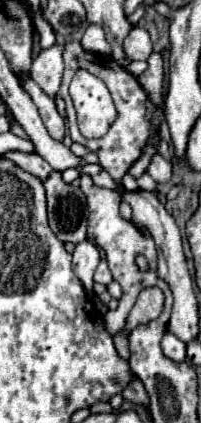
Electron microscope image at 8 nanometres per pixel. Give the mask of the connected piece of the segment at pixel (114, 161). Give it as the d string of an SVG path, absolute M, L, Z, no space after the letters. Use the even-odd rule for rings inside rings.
M69 41L67 43L67 49L65 49L65 71L63 71L63 81L61 81L61 89L59 89L59 97L63 97L63 101L67 103L67 125L68 130L71 131L71 139L74 143L79 143L87 147L89 151L92 151L97 155L99 165L115 179L115 181L121 181L123 175L129 171L129 168L140 157L141 149L143 145L147 143L149 135L151 135L151 123L145 119L145 101L147 101L147 95L145 91L139 87L137 79L133 75L129 75L129 71L125 67L121 67L115 59L109 59L109 57L101 57L101 55L95 55L95 53L89 53L85 51L77 41ZM79 69L85 69L89 73L93 73L95 77L99 77L113 101L115 101L115 107L117 107L117 121L111 125L111 129L108 130L105 137L99 139L85 139L79 129L77 129L77 121L75 121L75 108L69 93L67 93L67 87L73 79L73 75L79 71ZM141 115L143 115L143 127L141 127Z

